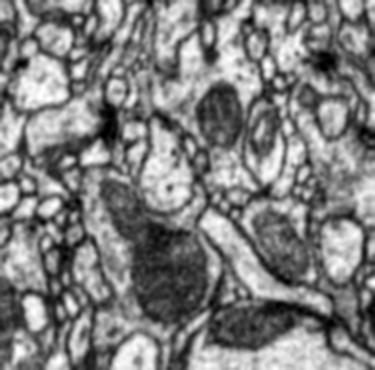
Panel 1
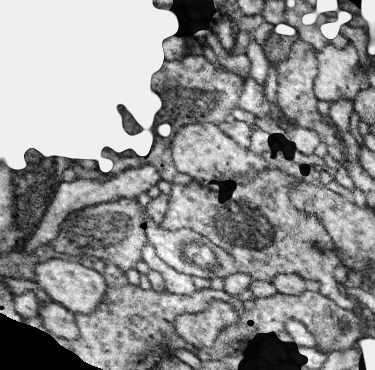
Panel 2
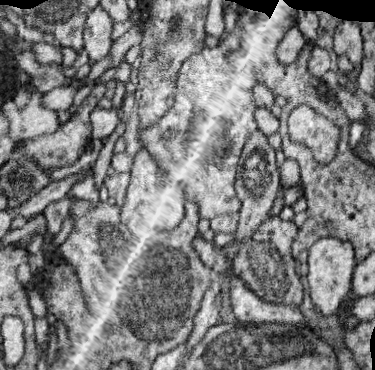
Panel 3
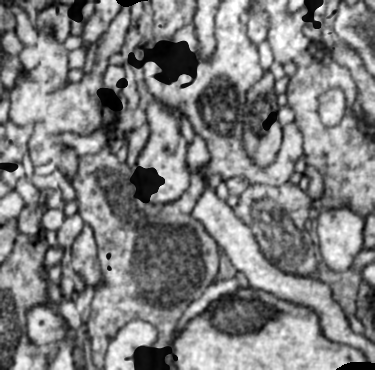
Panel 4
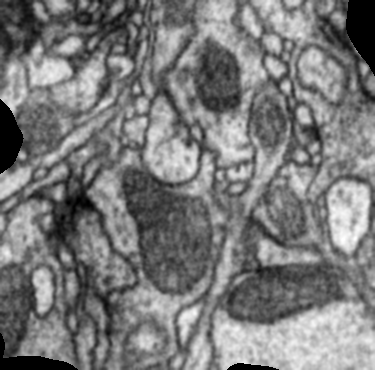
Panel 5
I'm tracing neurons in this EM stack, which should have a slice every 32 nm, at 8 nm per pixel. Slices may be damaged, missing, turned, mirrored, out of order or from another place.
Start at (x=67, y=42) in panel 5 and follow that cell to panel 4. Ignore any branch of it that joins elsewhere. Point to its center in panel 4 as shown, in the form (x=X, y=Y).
(x=77, y=57)

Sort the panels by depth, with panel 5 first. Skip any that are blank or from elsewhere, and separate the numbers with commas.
5, 3, 2, 1, 4

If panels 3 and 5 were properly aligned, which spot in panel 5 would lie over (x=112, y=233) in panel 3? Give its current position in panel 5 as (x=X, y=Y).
(x=134, y=176)

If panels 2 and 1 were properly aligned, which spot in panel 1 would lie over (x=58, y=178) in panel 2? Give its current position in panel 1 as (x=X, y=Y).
(x=248, y=301)

